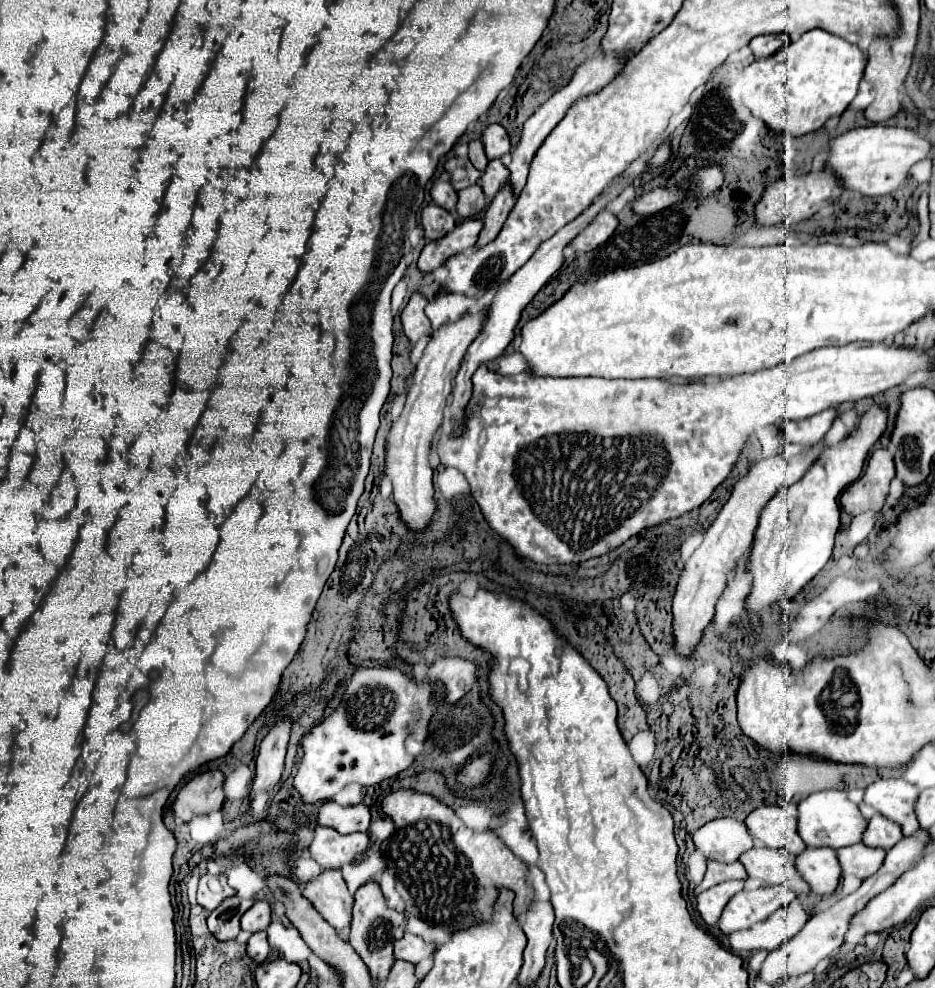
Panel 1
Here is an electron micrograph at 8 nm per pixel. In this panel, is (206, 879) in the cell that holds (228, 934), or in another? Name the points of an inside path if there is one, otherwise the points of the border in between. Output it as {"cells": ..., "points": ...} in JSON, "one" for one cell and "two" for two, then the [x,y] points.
{"cells":"two","points":[[208,913],[215,910],[223,900],[236,895]]}

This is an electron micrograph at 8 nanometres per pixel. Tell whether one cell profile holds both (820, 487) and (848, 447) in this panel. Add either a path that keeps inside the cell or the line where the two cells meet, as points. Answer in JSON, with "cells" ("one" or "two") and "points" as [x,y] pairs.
{"cells":"one","points":[[823,490]]}

